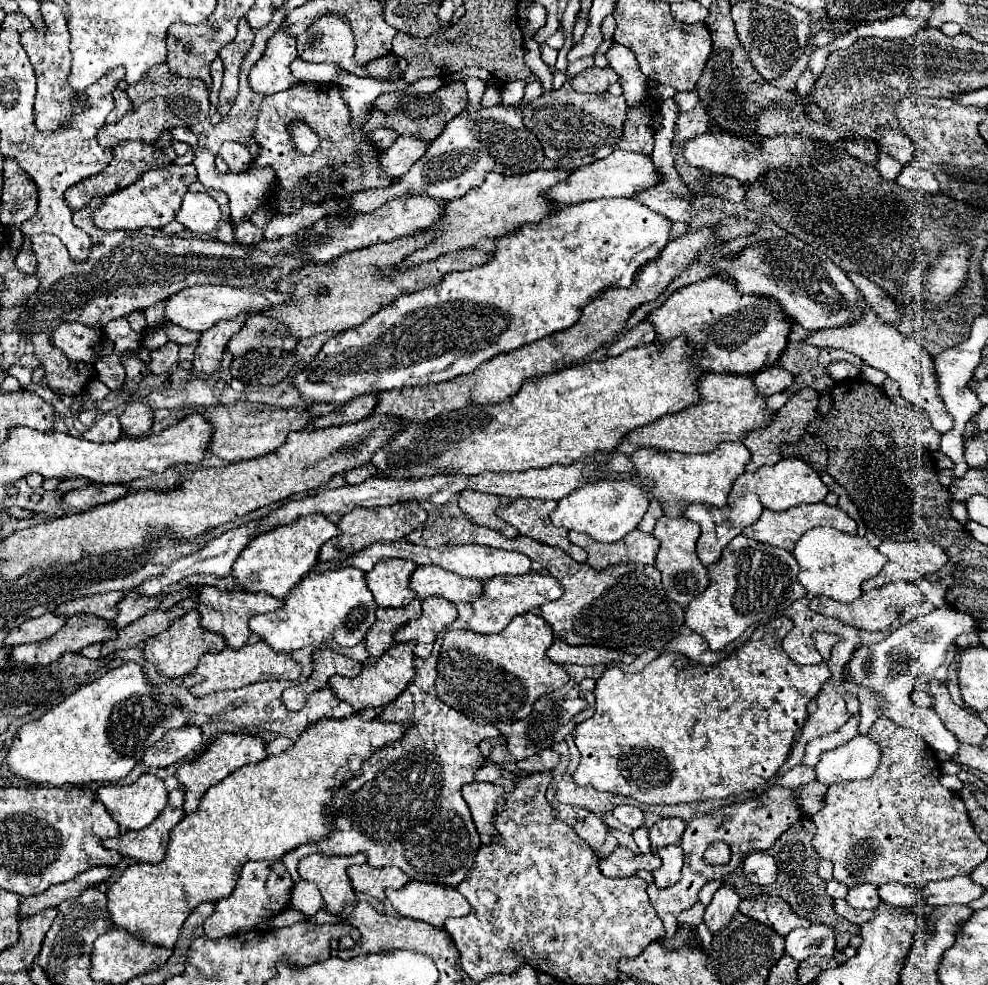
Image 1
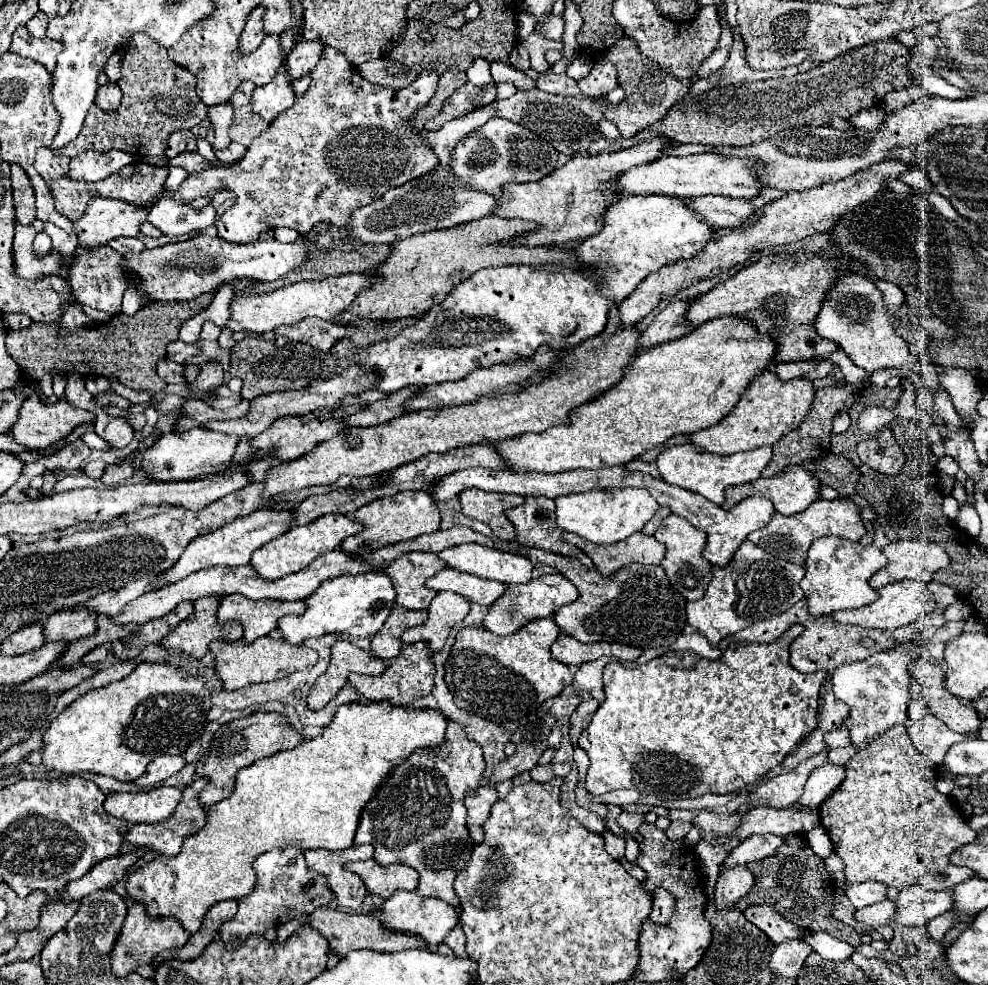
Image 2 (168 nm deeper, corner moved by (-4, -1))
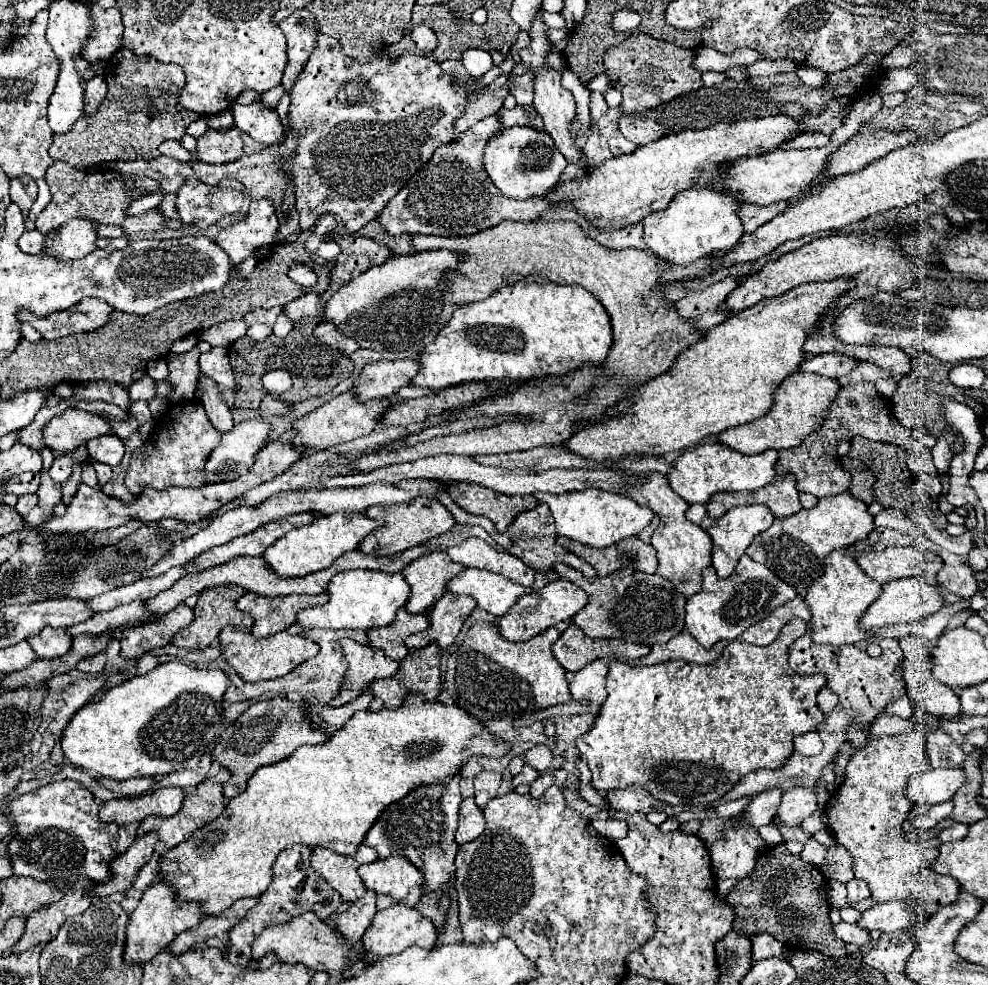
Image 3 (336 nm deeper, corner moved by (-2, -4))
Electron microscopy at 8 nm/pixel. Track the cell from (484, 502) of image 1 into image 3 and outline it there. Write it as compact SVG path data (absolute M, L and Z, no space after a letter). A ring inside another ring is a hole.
M469 483L451 485L447 493L465 511L491 519L497 531L501 533L513 523L517 513L531 511L537 507L537 499L533 495L511 497L511 495L493 493L491 489L485 489L481 485L469 485Z

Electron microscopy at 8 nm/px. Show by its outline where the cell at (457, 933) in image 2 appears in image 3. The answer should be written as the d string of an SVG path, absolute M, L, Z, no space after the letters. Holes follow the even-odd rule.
M459 775L451 779L449 785L421 785L421 789L409 793L409 797L397 801L397 805L389 805L389 809L385 809L385 813L381 813L381 817L375 821L373 829L369 829L365 843L371 845L377 853L379 859L385 859L393 853L405 855L417 869L423 871L425 875L425 891L427 893L437 893L441 897L441 907L449 909L449 895L447 895L447 883L451 877L455 877L455 853L457 853L457 843L453 841L455 837L455 829L457 829L457 815L459 815L459 805L463 801L461 793L459 793Z

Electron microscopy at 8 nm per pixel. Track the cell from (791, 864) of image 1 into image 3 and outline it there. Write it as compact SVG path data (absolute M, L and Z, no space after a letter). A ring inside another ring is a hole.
M785 845L765 847L749 877L741 879L727 895L727 901L735 909L733 929L741 935L753 937L757 933L769 933L777 941L795 947L817 951L823 955L845 957L845 943L835 937L829 919L829 901L825 879L817 865L805 863L799 855L791 855Z

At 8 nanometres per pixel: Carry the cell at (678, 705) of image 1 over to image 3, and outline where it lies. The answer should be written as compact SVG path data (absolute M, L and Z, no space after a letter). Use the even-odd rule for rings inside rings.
M791 619L767 647L733 641L711 665L667 661L661 665L631 667L613 659L607 675L609 697L601 707L595 727L577 739L581 759L589 765L597 791L627 785L643 785L669 805L713 803L751 771L779 769L793 753L793 737L817 731L823 713L817 709L817 693L825 675L797 675L787 663L789 645L807 631L803 619Z

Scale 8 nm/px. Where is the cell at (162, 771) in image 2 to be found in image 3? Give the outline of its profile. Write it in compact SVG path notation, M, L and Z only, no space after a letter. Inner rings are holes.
M97 777L97 781L111 789L111 791L117 791L125 797L137 797L137 795L143 795L145 791L153 789L155 787L155 781L151 777L141 777L141 779L129 779L129 781L109 781L105 777Z

